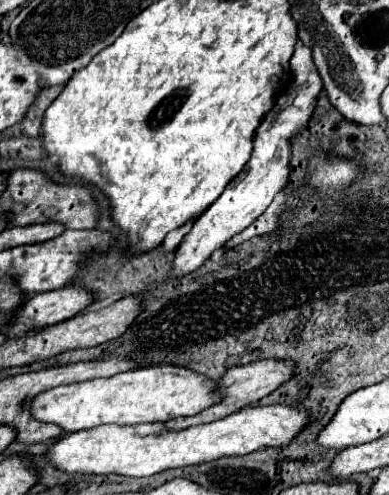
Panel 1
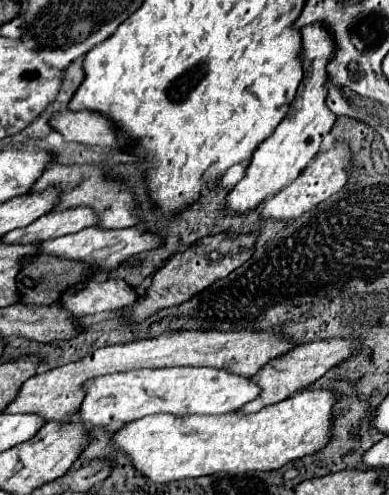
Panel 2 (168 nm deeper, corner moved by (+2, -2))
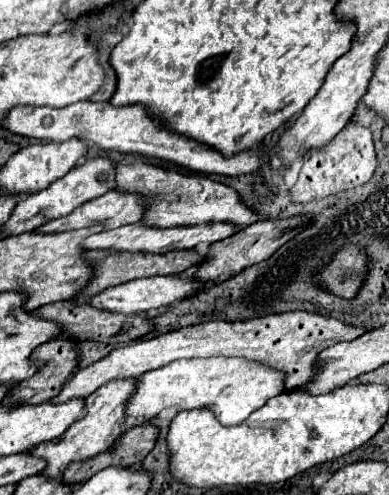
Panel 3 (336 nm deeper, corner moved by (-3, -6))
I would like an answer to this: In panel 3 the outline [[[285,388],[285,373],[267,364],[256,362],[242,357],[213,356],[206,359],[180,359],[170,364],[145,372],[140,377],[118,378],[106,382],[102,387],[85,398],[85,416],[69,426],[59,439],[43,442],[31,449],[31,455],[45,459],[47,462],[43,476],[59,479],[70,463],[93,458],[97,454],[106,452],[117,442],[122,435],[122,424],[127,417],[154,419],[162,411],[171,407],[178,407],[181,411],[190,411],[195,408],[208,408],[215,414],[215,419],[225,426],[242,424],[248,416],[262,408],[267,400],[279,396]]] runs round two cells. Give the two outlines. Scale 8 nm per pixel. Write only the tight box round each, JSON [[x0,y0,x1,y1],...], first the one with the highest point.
[[125,356,285,426],[31,377,137,479]]

